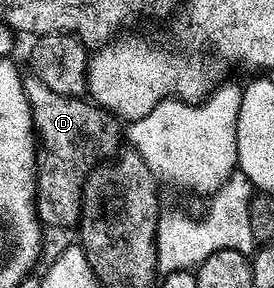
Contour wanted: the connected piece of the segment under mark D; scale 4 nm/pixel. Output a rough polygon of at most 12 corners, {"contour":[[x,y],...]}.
{"contour":[[26,79],[41,143],[35,205],[74,227],[95,142],[111,130],[86,97]]}

